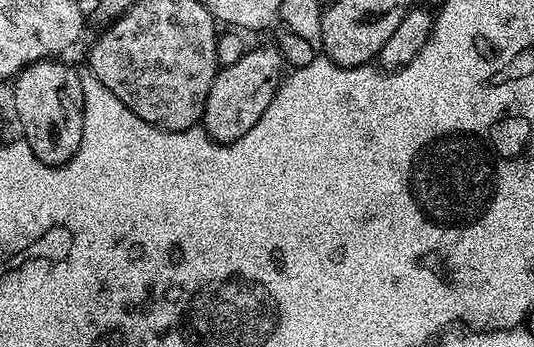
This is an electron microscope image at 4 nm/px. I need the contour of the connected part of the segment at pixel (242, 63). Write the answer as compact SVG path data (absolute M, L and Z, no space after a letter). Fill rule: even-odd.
M276 45L253 47L246 55L239 56L234 63L229 63L226 67L224 64L218 70L215 81L211 85L211 93L207 93L203 130L209 134L209 138L214 143L236 143L239 137L243 137L243 133L247 133L247 129L251 129L251 125L255 125L255 121L259 121L259 117L263 117L267 105L271 105L275 93L281 88L283 72L286 67L287 64L281 55L281 50Z

